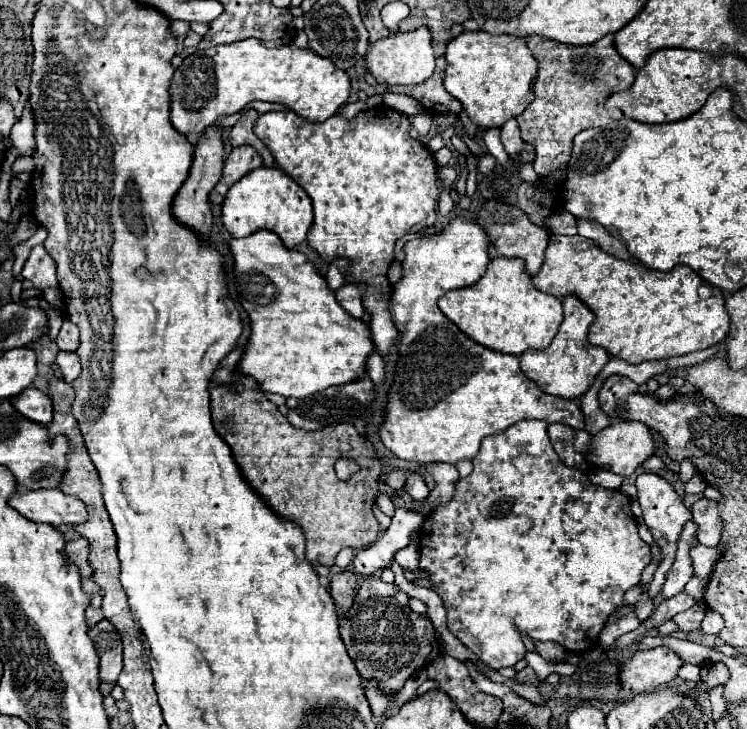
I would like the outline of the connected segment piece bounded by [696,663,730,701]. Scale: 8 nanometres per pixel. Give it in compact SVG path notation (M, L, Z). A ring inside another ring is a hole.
M706 663L700 667L700 685L696 685L696 701L700 701L700 695L708 693L710 689L718 685L726 685L730 679L728 667L724 663Z

